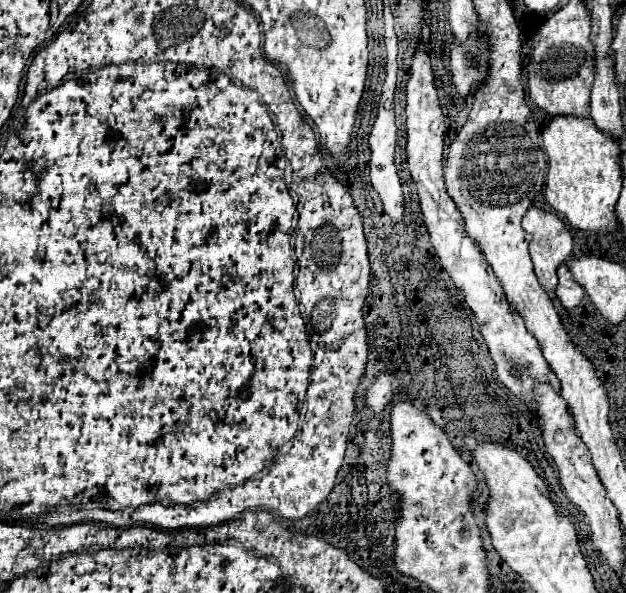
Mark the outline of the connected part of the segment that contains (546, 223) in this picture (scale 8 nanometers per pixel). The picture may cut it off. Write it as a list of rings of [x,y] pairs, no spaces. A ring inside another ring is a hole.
[[[528,208],[522,218],[522,228],[532,234],[530,256],[534,272],[544,290],[556,288],[556,268],[572,254],[572,236],[566,224],[552,212]]]

